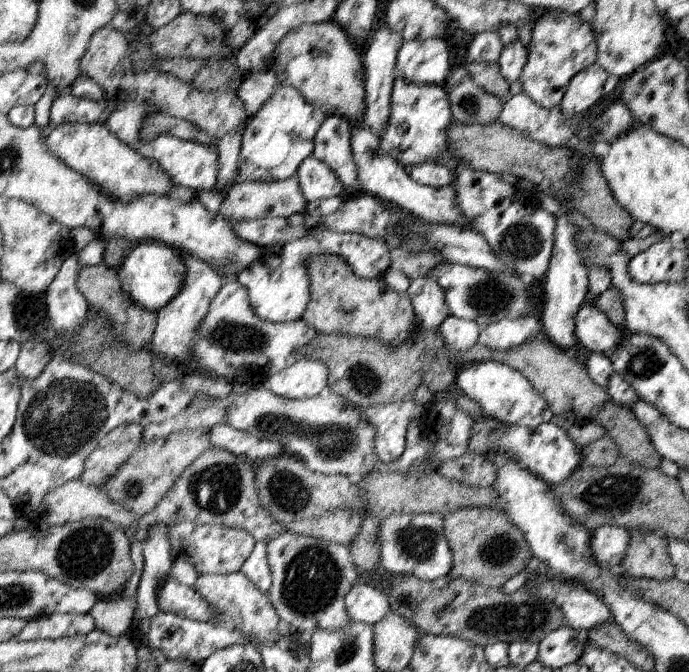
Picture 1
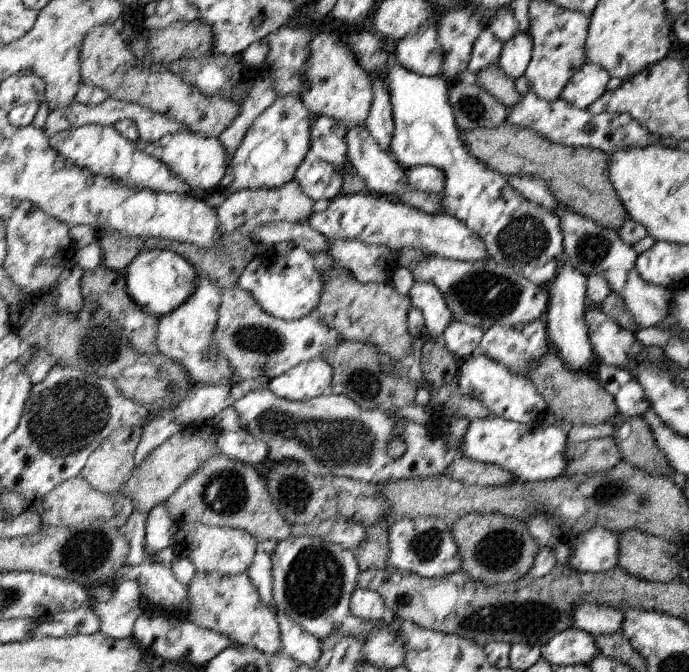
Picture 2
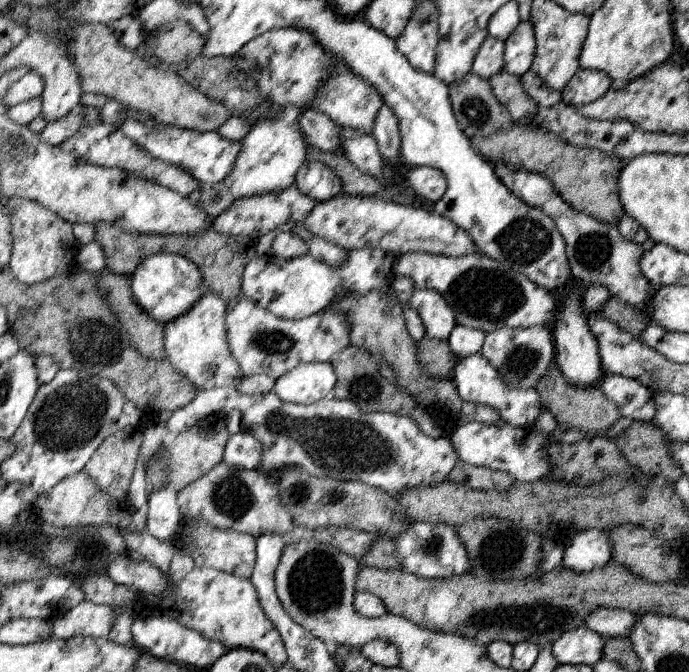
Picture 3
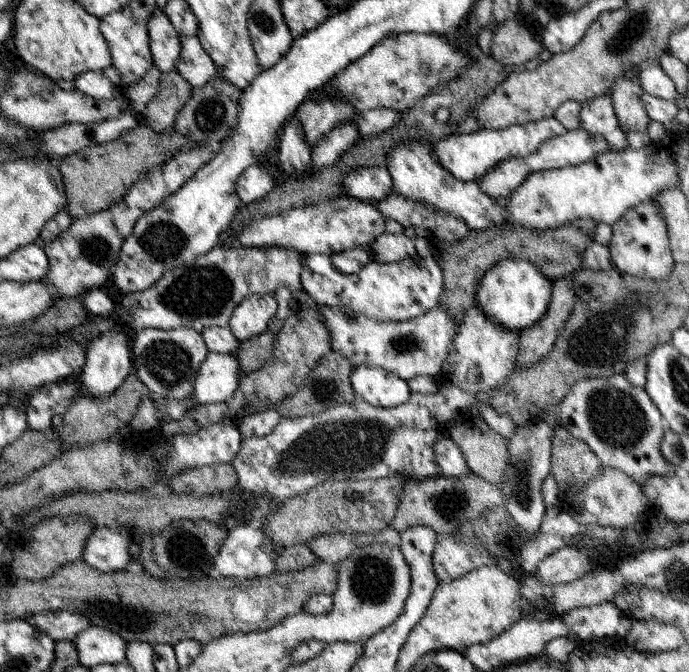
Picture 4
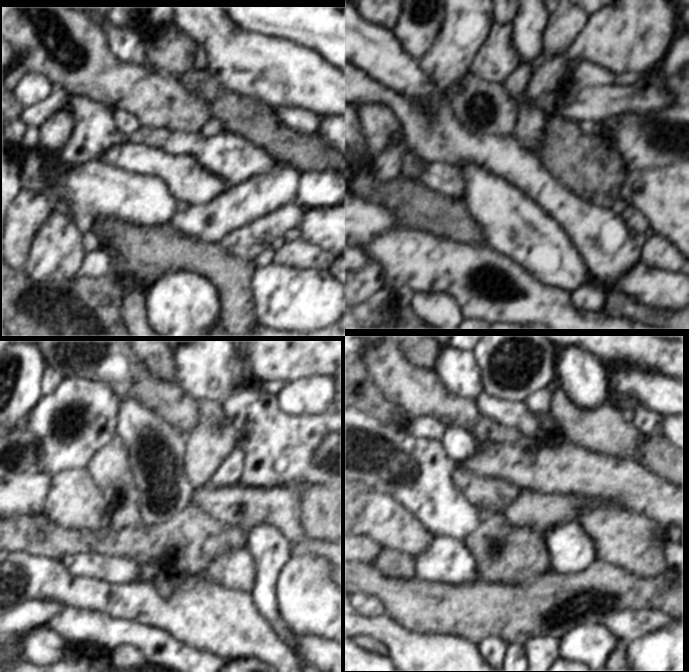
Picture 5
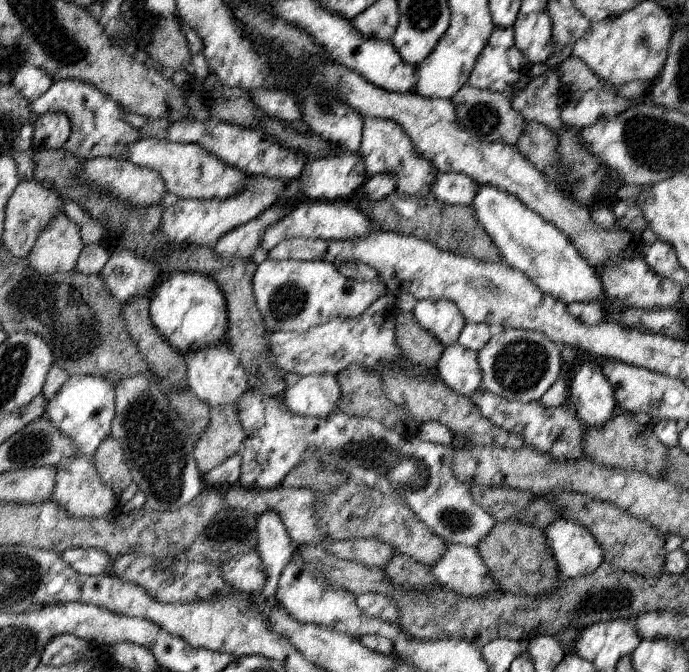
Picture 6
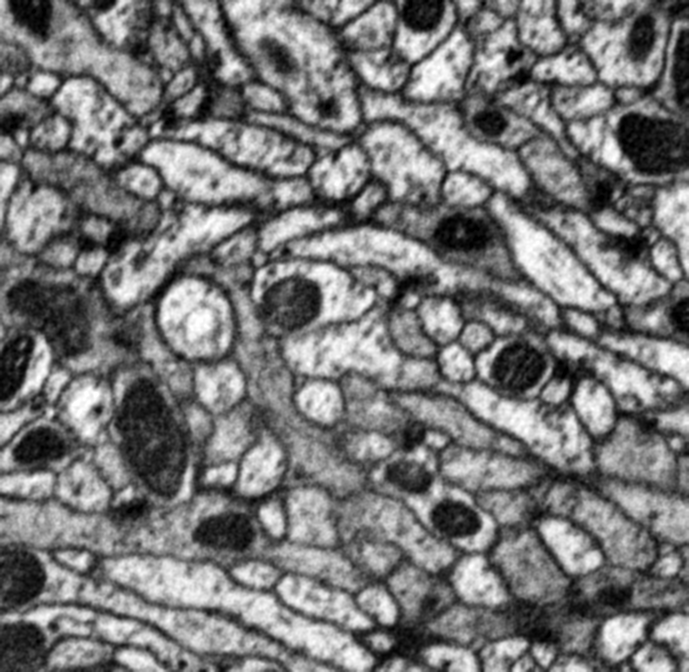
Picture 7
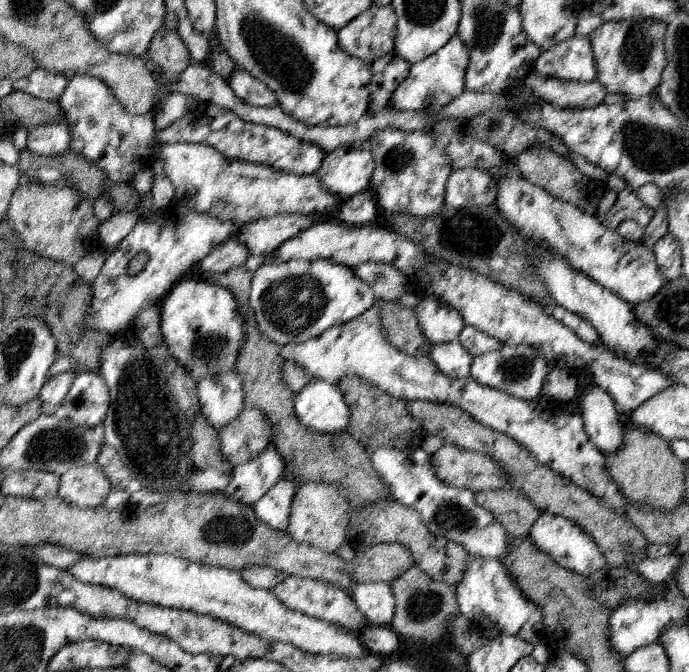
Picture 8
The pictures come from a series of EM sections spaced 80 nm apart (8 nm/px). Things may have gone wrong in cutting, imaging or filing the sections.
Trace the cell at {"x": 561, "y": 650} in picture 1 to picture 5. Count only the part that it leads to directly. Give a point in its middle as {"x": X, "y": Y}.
{"x": 591, "y": 643}

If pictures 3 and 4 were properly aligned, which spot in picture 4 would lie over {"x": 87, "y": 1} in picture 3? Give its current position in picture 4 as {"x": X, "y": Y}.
{"x": 601, "y": 1}

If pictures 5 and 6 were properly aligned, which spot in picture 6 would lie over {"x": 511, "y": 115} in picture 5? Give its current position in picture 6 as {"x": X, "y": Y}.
{"x": 511, "y": 122}

